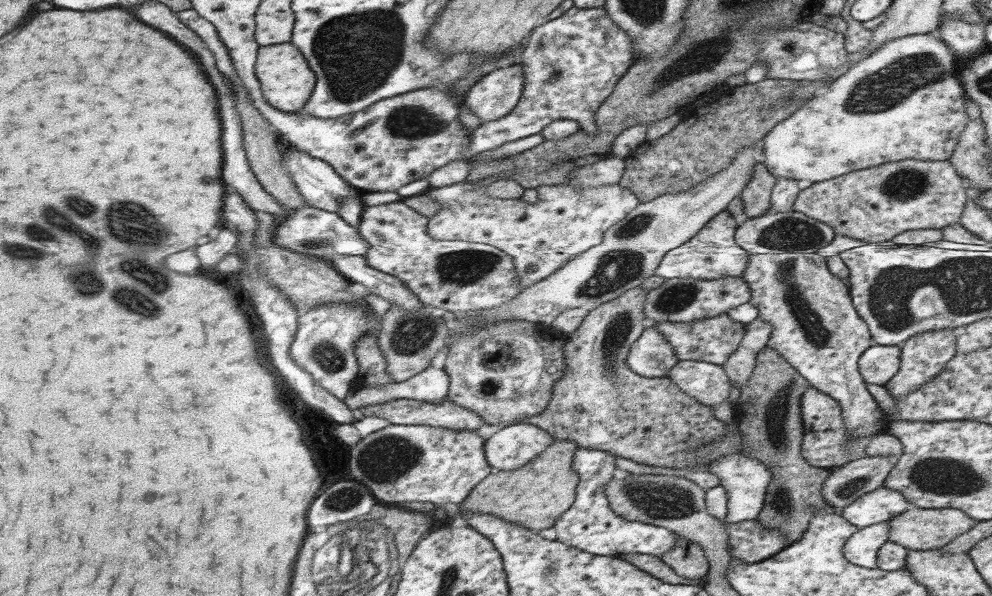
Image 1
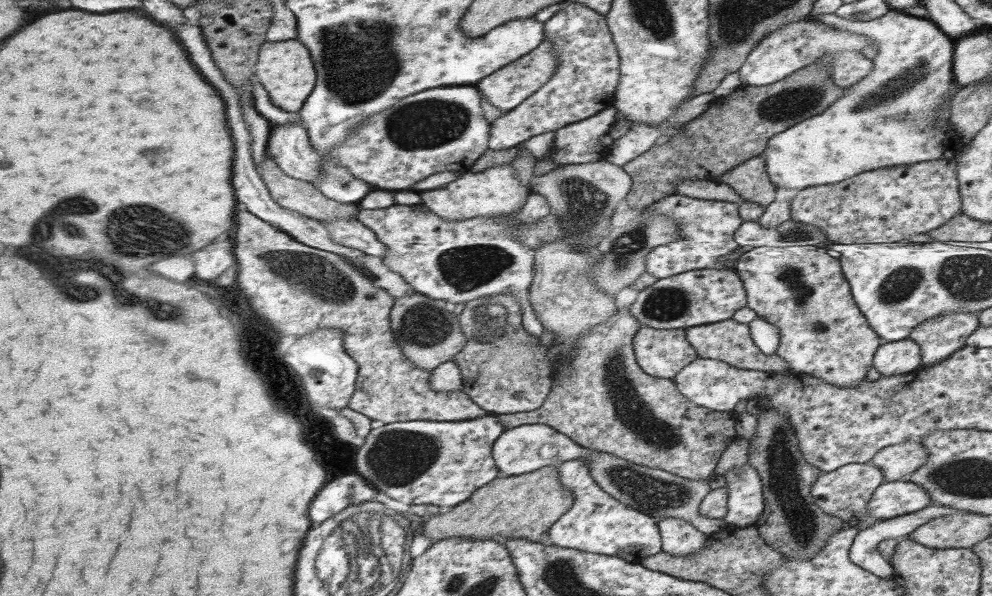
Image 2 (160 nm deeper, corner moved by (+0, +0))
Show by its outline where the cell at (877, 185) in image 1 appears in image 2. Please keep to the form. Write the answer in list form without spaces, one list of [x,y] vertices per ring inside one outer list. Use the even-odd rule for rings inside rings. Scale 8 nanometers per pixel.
[[[953,159],[889,166],[857,174],[841,182],[809,186],[797,192],[790,202],[791,220],[816,226],[826,236],[825,241],[833,242],[836,246],[899,242],[914,234],[937,229],[961,212],[963,204],[960,202],[959,180]]]

